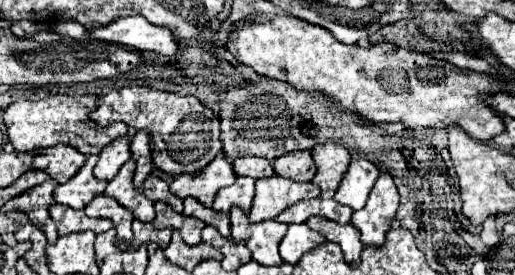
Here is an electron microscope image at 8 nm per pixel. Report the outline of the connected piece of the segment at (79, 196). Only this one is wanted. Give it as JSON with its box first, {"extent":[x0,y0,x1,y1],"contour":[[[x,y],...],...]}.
{"extent":[55,155,107,209],"contour":[[[89,155],[85,165],[81,167],[81,171],[71,177],[67,183],[57,185],[55,187],[55,203],[59,205],[67,205],[71,209],[85,209],[87,201],[91,201],[91,197],[97,197],[99,193],[105,191],[107,181],[97,181],[93,177],[93,167],[97,163],[97,155]]]}

